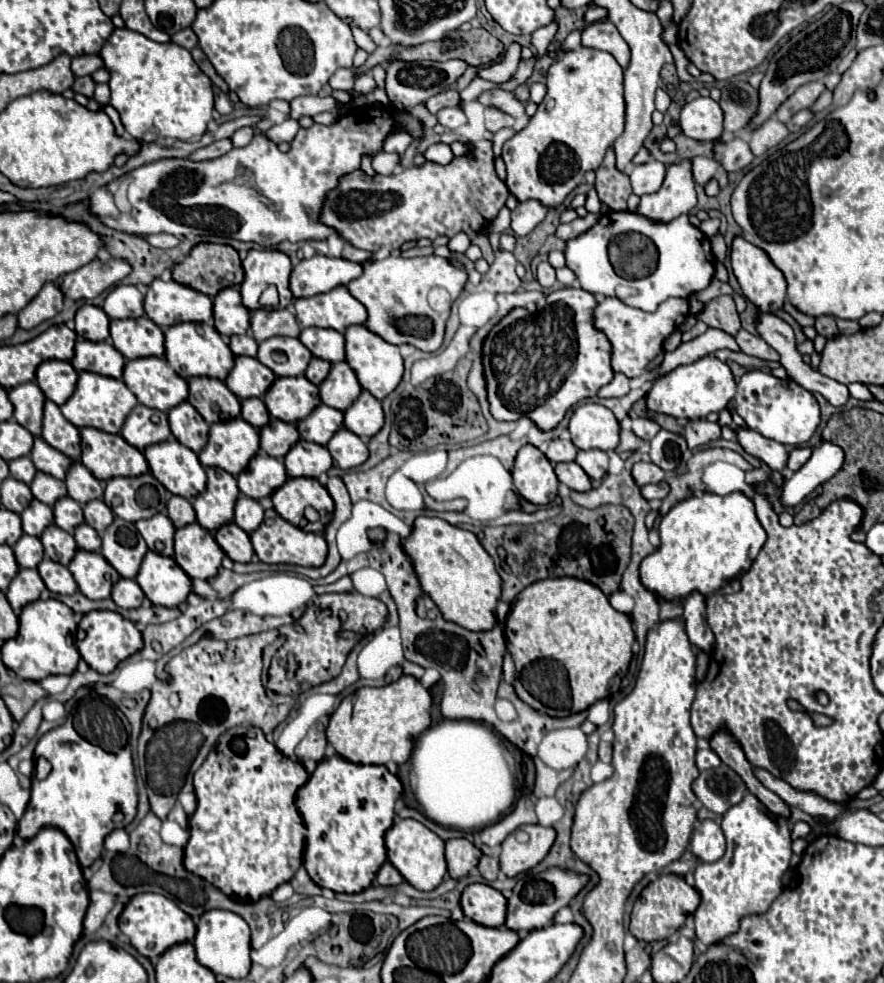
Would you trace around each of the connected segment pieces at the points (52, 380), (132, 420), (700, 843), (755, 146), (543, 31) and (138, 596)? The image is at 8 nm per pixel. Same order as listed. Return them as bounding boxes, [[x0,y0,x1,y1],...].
[[37,361,79,405],[121,405,171,451],[691,819,725,863],[749,117,789,155],[533,23,557,59],[111,579,145,609]]

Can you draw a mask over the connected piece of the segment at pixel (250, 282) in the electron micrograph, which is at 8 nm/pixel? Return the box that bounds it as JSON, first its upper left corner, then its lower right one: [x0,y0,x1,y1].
[241,249,293,311]

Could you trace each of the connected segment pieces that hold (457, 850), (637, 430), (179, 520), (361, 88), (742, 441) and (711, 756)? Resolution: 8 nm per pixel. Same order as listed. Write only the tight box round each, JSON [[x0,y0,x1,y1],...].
[[445,839,481,879],[633,417,661,441],[167,497,195,529],[354,74,376,94],[733,427,787,471],[697,747,721,771]]

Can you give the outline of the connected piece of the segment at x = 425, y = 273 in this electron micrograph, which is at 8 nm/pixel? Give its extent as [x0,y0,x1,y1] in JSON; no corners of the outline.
[347,255,467,351]

